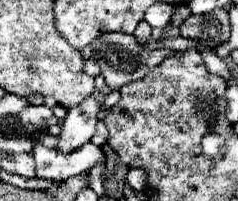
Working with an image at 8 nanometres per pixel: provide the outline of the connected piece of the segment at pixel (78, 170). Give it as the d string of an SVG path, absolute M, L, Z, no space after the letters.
M35 142L33 158L37 162L37 178L57 182L63 182L71 176L87 174L95 164L105 162L103 150L91 142L81 146L81 150L75 150L73 154L61 154L59 150L51 150L41 142Z

